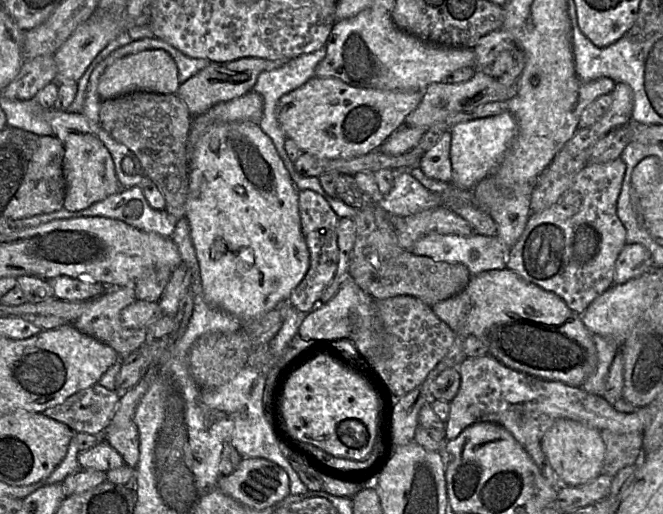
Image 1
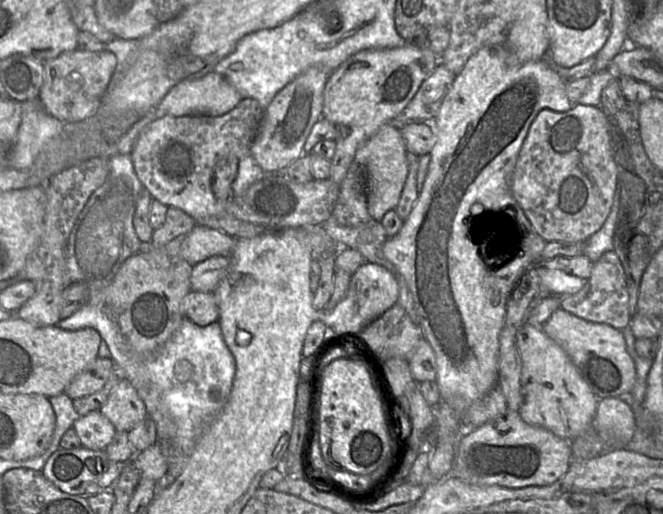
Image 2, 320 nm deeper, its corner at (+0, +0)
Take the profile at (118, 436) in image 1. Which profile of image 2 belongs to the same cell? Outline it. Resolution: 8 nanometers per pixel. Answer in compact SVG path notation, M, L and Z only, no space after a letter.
M120 374L99 411L112 423L116 431L126 433L147 416L145 404L136 389Z

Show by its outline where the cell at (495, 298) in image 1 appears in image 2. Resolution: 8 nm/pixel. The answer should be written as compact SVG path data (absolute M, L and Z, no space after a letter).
M562 307L541 325L542 330L559 344L598 399L630 393L636 381L636 368L627 351L622 330L604 323L594 323Z

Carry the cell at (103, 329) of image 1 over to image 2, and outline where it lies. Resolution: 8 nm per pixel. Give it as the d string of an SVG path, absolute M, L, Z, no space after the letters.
M212 256L192 266L191 289L199 292L216 290L230 264L229 256Z

